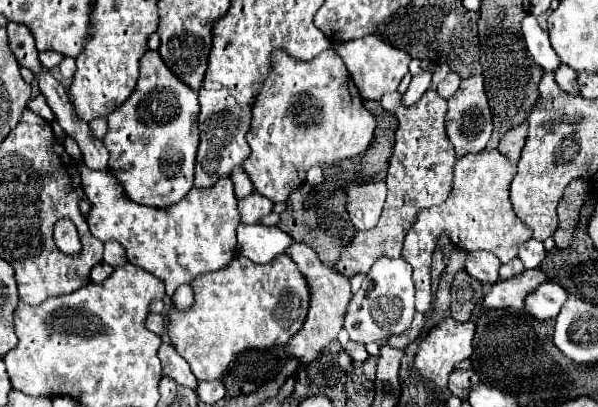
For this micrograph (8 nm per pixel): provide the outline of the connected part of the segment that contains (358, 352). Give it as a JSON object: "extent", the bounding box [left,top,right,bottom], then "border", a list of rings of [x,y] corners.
{"extent":[344,341,368,365],"border":[[[348,341],[348,345],[344,347],[344,351],[352,357],[352,361],[356,365],[362,365],[366,359],[368,359],[368,351],[364,349],[362,343],[356,343],[356,341]]]}

